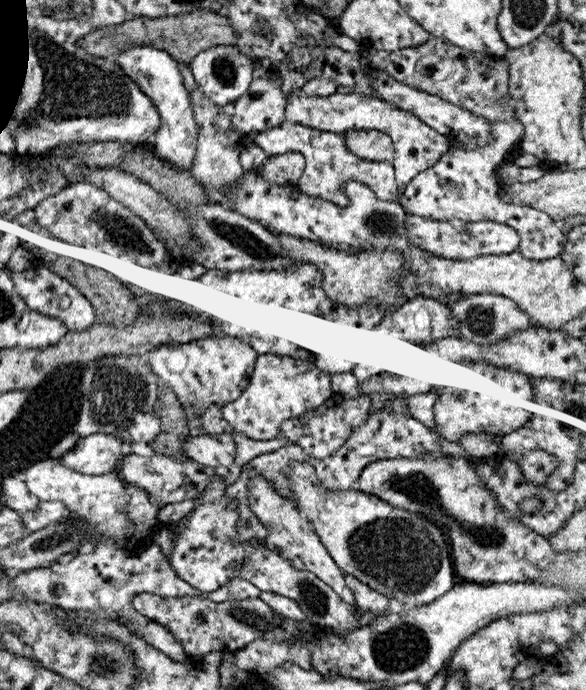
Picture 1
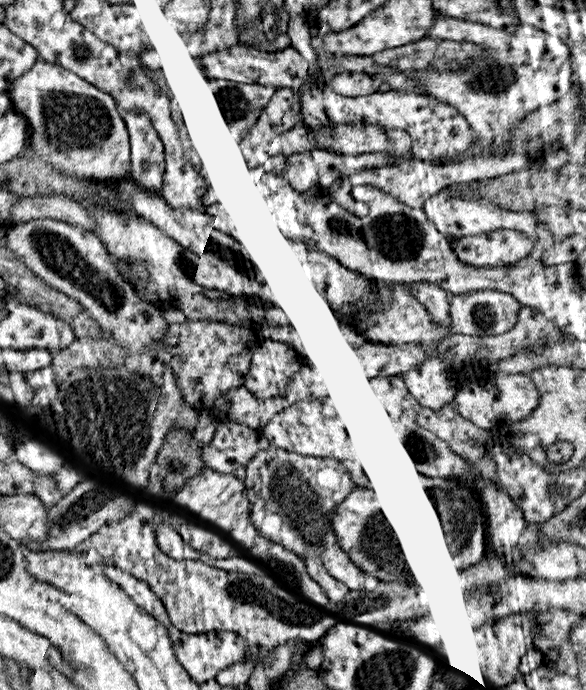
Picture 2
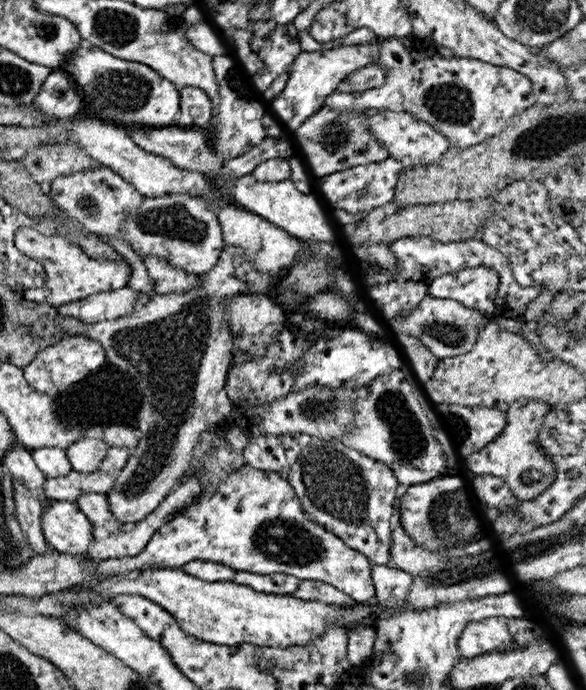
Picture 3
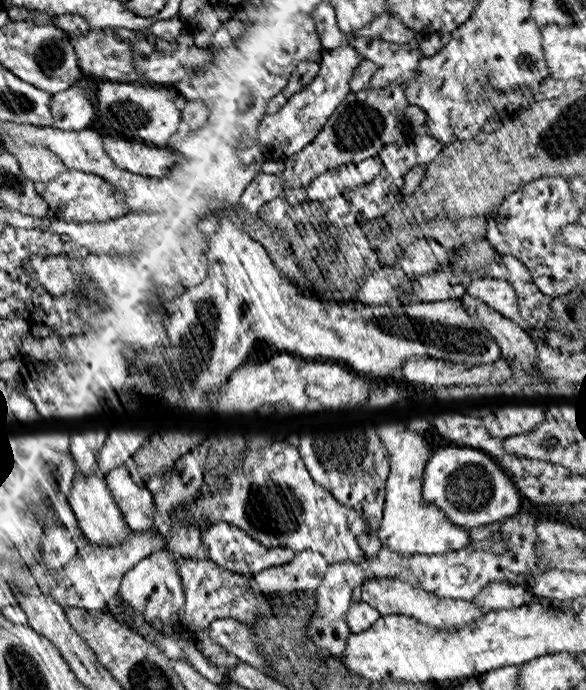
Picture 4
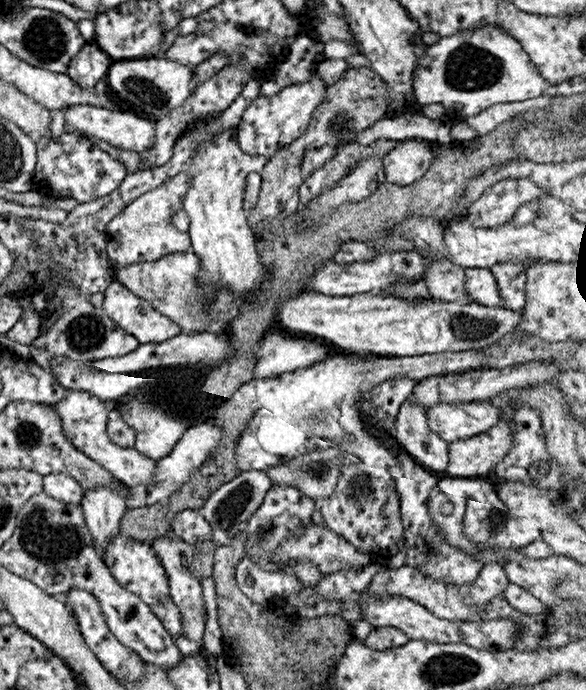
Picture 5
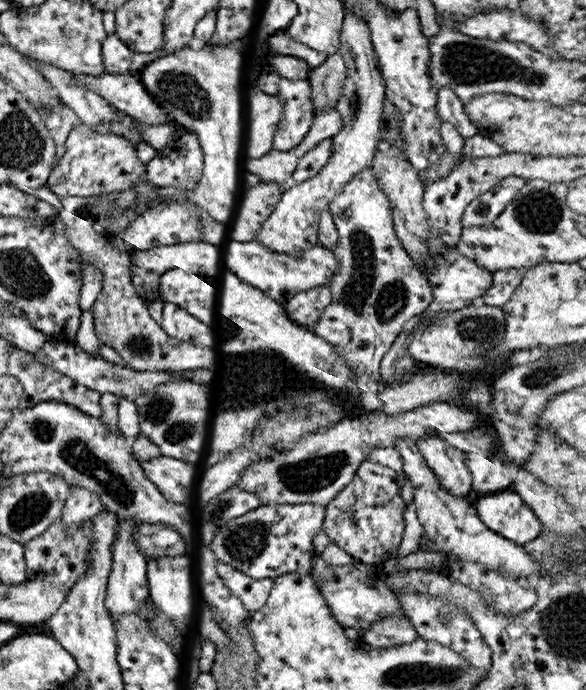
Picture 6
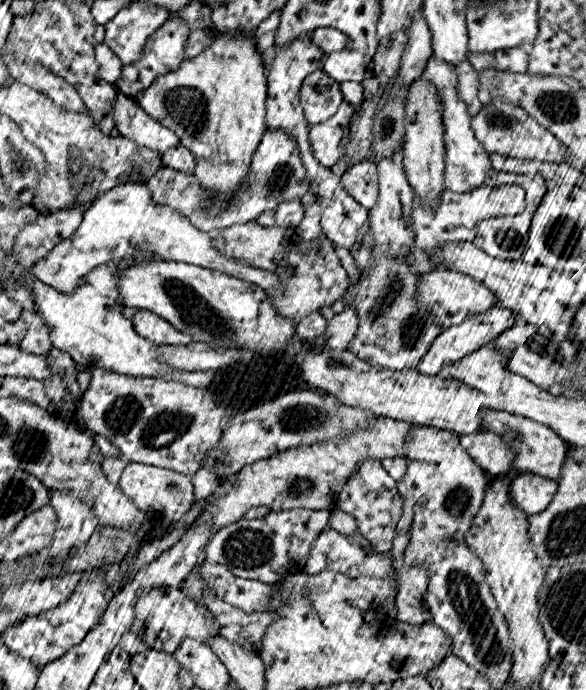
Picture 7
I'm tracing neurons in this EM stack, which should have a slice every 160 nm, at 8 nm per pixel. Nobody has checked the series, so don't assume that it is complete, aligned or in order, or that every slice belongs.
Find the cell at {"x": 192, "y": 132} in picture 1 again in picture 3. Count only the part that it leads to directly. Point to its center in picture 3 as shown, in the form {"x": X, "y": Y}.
{"x": 195, "y": 108}

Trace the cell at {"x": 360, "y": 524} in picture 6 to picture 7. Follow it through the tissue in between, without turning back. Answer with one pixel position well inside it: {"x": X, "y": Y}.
{"x": 370, "y": 496}

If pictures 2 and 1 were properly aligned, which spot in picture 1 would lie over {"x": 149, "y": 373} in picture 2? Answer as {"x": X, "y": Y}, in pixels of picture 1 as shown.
{"x": 172, "y": 349}

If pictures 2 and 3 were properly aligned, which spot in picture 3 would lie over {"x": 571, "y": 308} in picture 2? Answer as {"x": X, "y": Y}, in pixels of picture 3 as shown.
{"x": 548, "y": 328}

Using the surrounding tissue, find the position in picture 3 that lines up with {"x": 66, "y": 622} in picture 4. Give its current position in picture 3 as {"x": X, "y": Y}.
{"x": 64, "y": 638}

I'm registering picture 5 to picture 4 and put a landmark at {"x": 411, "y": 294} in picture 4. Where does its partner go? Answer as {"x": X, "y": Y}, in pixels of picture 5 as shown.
{"x": 391, "y": 279}

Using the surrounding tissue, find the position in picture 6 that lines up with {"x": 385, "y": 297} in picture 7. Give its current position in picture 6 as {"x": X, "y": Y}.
{"x": 365, "y": 273}

